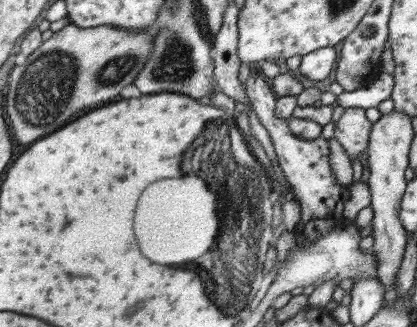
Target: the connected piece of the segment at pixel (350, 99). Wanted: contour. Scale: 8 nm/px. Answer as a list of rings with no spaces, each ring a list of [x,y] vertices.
[[[381,72],[366,86],[356,91],[345,91],[337,95],[338,105],[344,108],[362,108],[363,110],[378,107],[379,103],[391,98],[394,84],[392,74]]]

